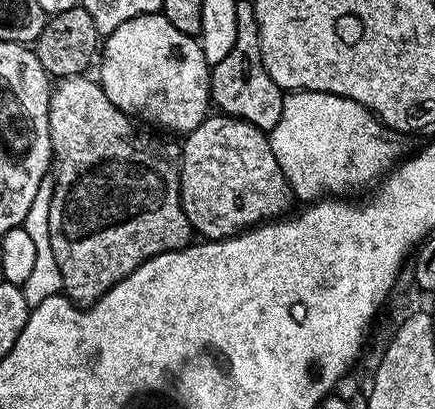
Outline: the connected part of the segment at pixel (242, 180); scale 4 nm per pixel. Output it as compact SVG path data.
M206 116L204 123L192 129L184 138L181 150L181 202L194 234L210 241L222 241L225 237L236 237L262 223L284 218L295 198L271 152L266 130L240 121L238 117L213 116Z

